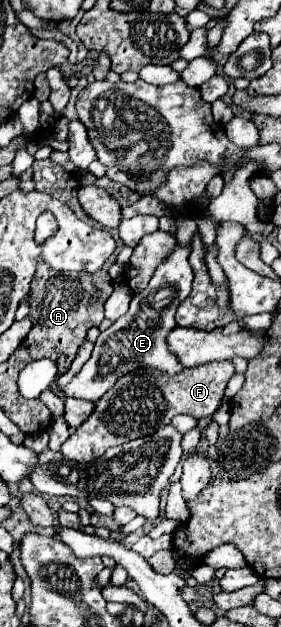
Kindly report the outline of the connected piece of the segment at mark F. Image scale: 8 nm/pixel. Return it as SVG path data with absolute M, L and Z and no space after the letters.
M230 360L184 368L176 376L166 376L156 368L136 368L134 372L120 376L116 384L94 404L94 412L62 444L60 452L68 460L84 464L100 458L110 446L120 446L134 438L154 434L160 426L168 426L178 414L204 418L220 406L232 374L234 364Z

